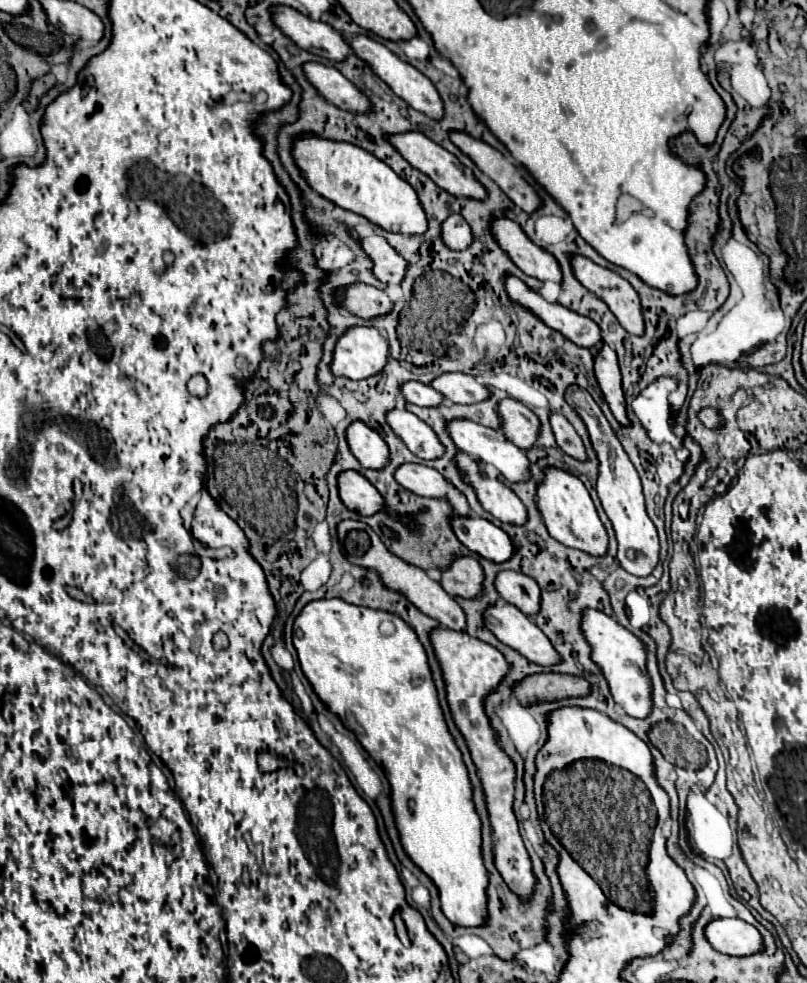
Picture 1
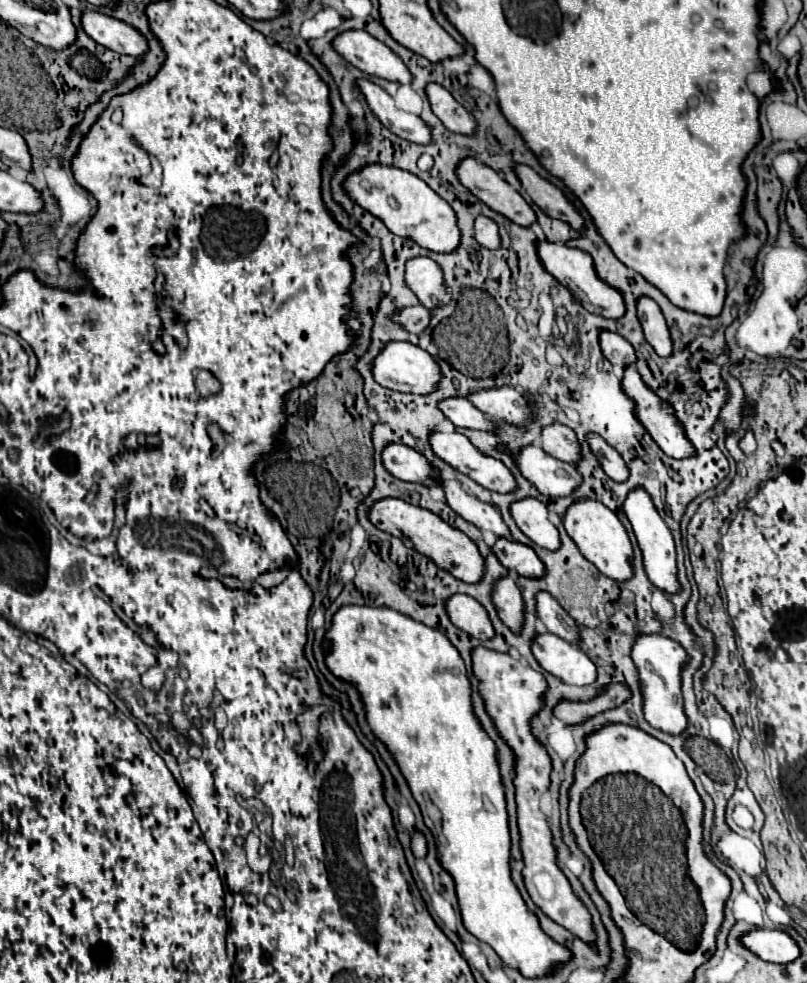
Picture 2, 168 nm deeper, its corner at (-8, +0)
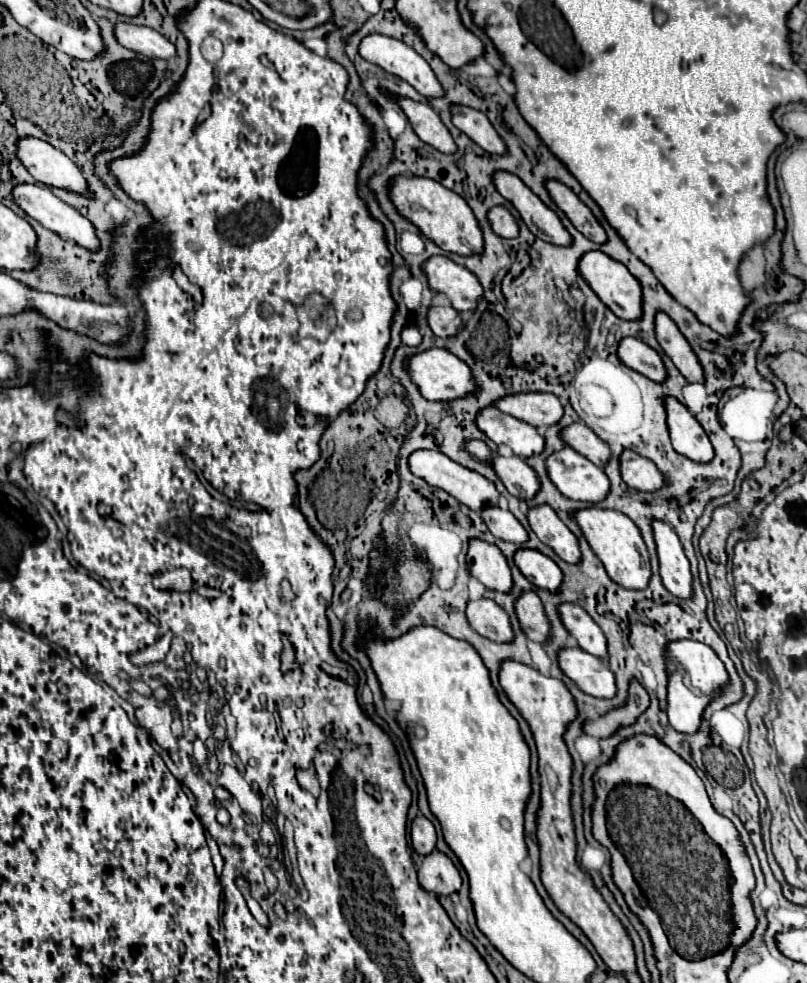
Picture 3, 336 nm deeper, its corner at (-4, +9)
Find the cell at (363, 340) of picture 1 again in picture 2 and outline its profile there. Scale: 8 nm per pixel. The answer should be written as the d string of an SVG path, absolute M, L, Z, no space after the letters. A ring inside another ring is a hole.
M394 340L386 342L386 346L374 358L372 374L374 374L374 380L380 386L390 388L390 390L398 390L398 392L412 392L412 394L428 394L428 392L432 392L438 378L440 378L438 364L430 358L428 352L420 350L418 346L414 346L410 342L394 342Z

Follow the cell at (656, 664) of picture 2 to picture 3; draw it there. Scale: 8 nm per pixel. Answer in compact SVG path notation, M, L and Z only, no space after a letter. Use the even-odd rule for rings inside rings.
M690 639L668 643L666 659L668 659L668 675L670 675L670 683L668 683L668 711L666 711L668 723L676 731L692 735L692 733L696 733L700 729L702 713L708 707L708 703L712 701L712 697L722 693L722 689L728 685L728 681L730 681L728 671L724 667L724 663L718 659L718 655L714 653L712 647L708 647L704 643L698 643L698 641L690 641ZM674 661L684 665L684 673L674 673L670 669L670 665Z

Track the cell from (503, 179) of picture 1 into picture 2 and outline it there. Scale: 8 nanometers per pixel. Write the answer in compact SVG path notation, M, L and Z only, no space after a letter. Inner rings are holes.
M524 164L516 166L516 176L526 188L528 196L540 206L542 212L546 212L550 218L568 222L576 230L582 230L584 224L580 214L574 210L574 206L566 200L566 196L554 184L550 184L548 180L538 176L530 166L524 166Z

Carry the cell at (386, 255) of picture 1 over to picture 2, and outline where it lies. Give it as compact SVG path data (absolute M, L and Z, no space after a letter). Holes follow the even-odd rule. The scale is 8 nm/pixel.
M410 258L404 268L404 282L426 308L442 306L450 298L450 290L442 284L442 270L430 258Z

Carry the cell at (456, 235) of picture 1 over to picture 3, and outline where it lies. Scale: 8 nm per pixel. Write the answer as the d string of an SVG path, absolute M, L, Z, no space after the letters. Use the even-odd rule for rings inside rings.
M494 207L494 209L490 209L488 221L490 221L494 233L500 235L500 237L518 237L518 233L520 233L516 219L514 219L512 213L510 213L508 209L504 209L504 207Z

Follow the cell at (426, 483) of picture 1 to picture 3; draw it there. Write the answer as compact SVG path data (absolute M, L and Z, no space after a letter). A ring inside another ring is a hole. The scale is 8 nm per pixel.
M486 507L480 515L486 521L486 525L494 537L498 537L502 541L518 543L518 545L528 541L528 531L522 527L522 523L508 509Z

